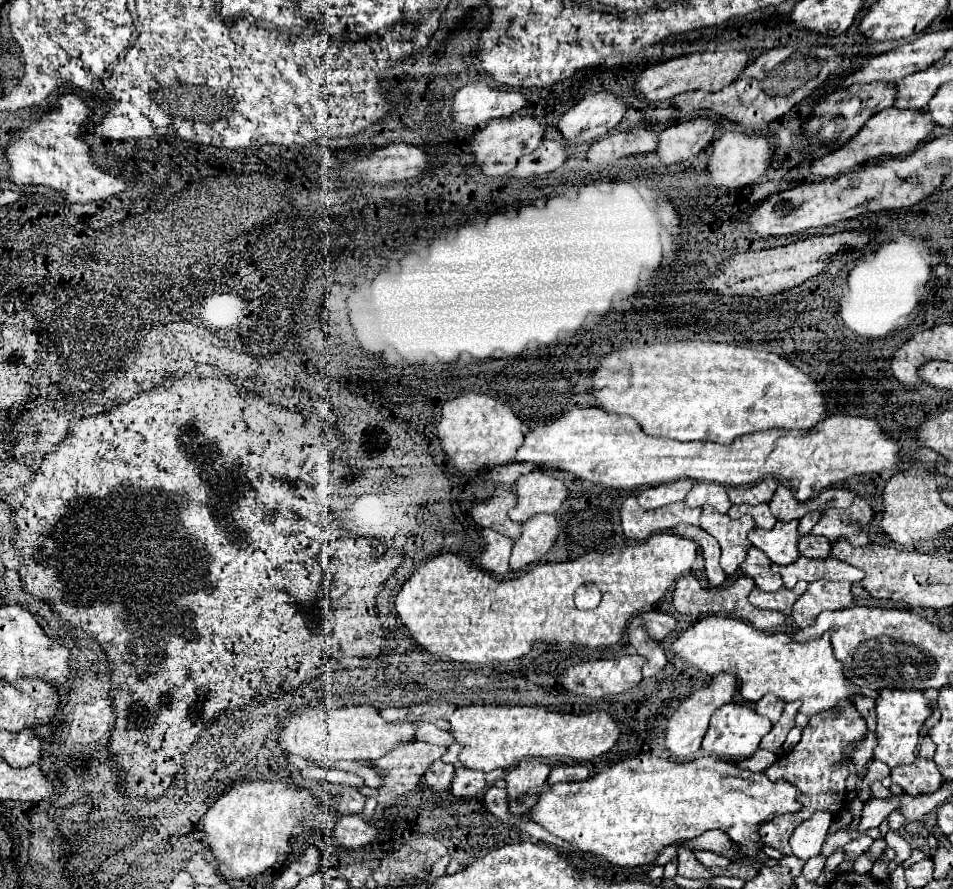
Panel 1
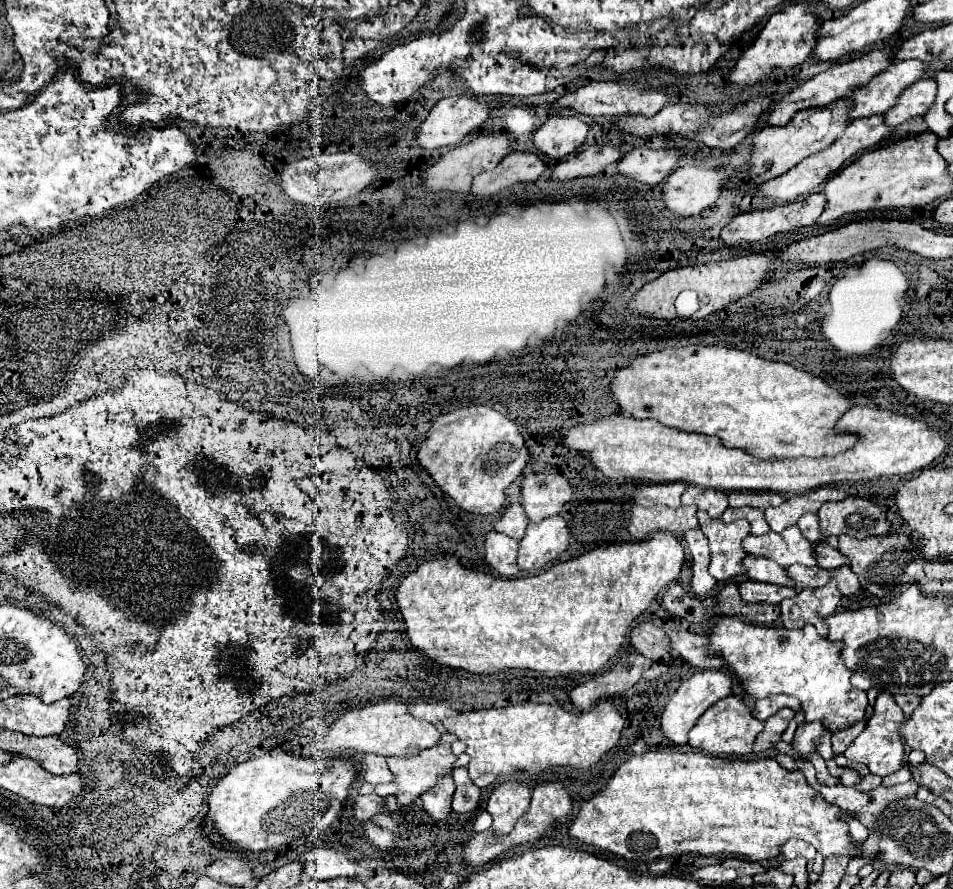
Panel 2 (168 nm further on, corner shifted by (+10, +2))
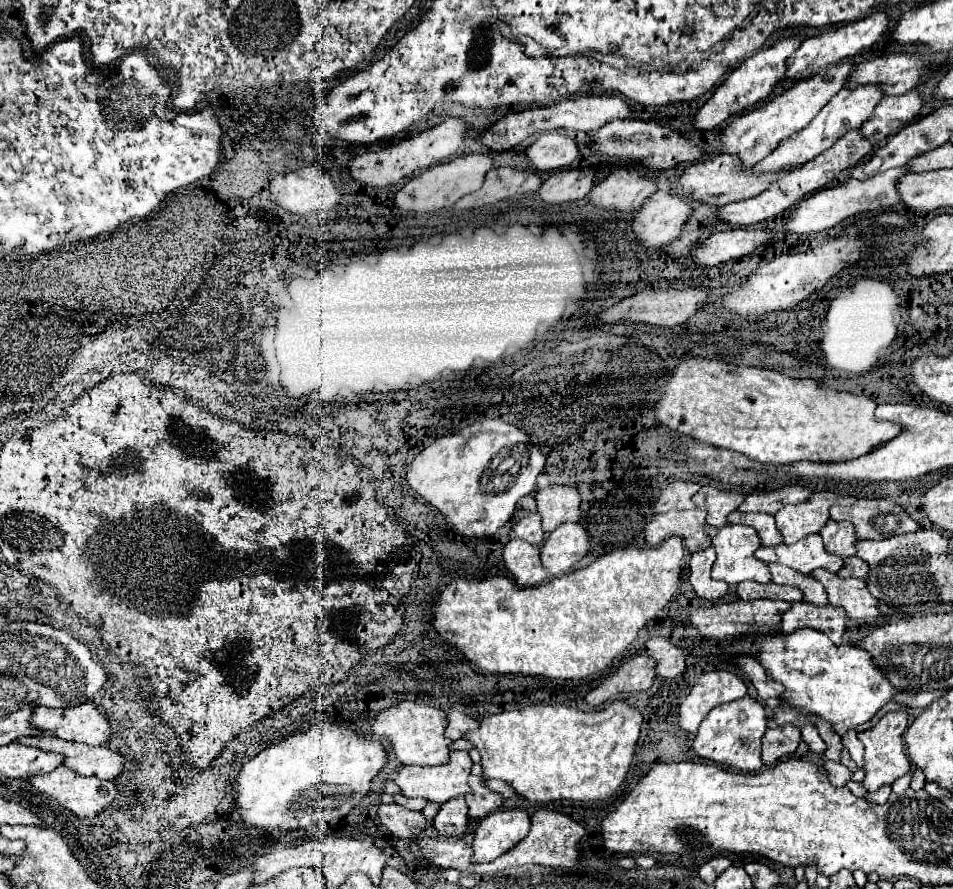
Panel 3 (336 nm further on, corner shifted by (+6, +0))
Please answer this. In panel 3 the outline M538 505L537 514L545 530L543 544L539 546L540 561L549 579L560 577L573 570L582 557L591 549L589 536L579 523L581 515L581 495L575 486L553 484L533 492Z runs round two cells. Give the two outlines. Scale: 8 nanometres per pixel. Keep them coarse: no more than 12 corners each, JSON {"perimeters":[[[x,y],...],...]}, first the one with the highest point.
{"perimeters":[[[553,484],[532,495],[545,533],[579,522],[575,486]],[[579,522],[545,533],[541,564],[552,579],[573,570],[591,546]]]}

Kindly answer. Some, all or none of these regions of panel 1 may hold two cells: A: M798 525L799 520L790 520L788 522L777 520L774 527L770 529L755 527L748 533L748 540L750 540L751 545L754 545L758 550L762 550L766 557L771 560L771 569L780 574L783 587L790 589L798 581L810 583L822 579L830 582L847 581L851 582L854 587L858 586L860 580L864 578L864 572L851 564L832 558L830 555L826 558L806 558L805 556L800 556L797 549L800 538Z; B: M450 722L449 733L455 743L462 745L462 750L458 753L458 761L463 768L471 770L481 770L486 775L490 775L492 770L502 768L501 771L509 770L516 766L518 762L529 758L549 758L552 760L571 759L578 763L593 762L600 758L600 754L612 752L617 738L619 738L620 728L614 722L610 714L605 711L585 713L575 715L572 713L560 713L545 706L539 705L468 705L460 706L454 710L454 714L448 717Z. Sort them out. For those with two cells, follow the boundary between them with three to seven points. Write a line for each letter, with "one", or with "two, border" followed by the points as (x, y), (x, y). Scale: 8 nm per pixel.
A: two, border (800, 556), (786, 564), (771, 563)
B: one

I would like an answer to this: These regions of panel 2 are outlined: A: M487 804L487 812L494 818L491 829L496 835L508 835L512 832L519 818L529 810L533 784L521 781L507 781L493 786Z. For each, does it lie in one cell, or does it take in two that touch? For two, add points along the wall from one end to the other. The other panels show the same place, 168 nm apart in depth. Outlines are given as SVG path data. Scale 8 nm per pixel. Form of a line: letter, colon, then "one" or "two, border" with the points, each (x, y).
A: one

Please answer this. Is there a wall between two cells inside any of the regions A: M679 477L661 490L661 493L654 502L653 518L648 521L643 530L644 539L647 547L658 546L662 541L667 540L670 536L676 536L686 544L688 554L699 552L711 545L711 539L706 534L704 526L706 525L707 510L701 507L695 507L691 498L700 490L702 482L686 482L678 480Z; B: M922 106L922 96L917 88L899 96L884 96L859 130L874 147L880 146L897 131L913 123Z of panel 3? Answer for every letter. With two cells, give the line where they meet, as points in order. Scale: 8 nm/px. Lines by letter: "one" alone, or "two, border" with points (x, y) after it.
A: two, border (694, 507), (681, 510), (669, 509), (655, 513)
B: one

